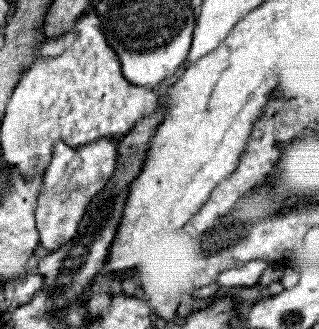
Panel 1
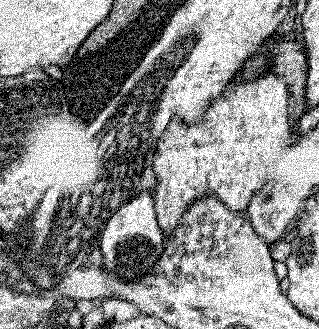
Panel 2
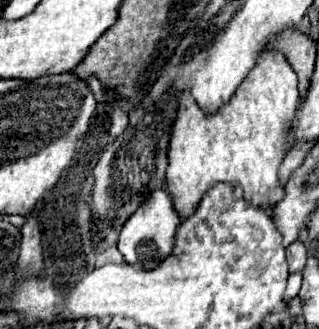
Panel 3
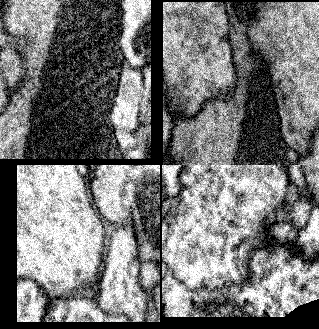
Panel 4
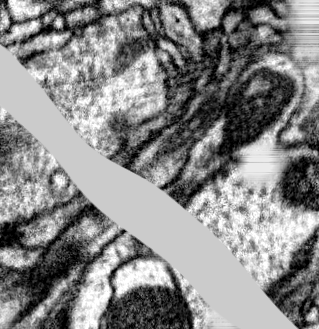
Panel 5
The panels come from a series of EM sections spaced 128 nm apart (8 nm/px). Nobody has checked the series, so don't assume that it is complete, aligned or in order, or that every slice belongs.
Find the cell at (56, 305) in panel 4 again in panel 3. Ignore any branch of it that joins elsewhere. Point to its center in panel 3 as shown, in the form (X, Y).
(228, 272)

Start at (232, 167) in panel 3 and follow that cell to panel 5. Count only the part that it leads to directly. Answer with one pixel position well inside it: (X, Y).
(252, 223)

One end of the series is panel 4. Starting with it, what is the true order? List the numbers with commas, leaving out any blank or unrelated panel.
4, 3, 2, 1, 5

